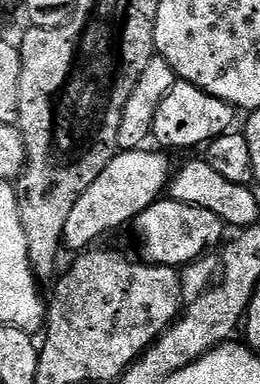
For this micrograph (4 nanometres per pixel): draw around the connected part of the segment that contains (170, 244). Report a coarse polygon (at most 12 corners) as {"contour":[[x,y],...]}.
{"contour":[[161,198],[134,221],[139,255],[174,269],[219,249],[218,214]]}

